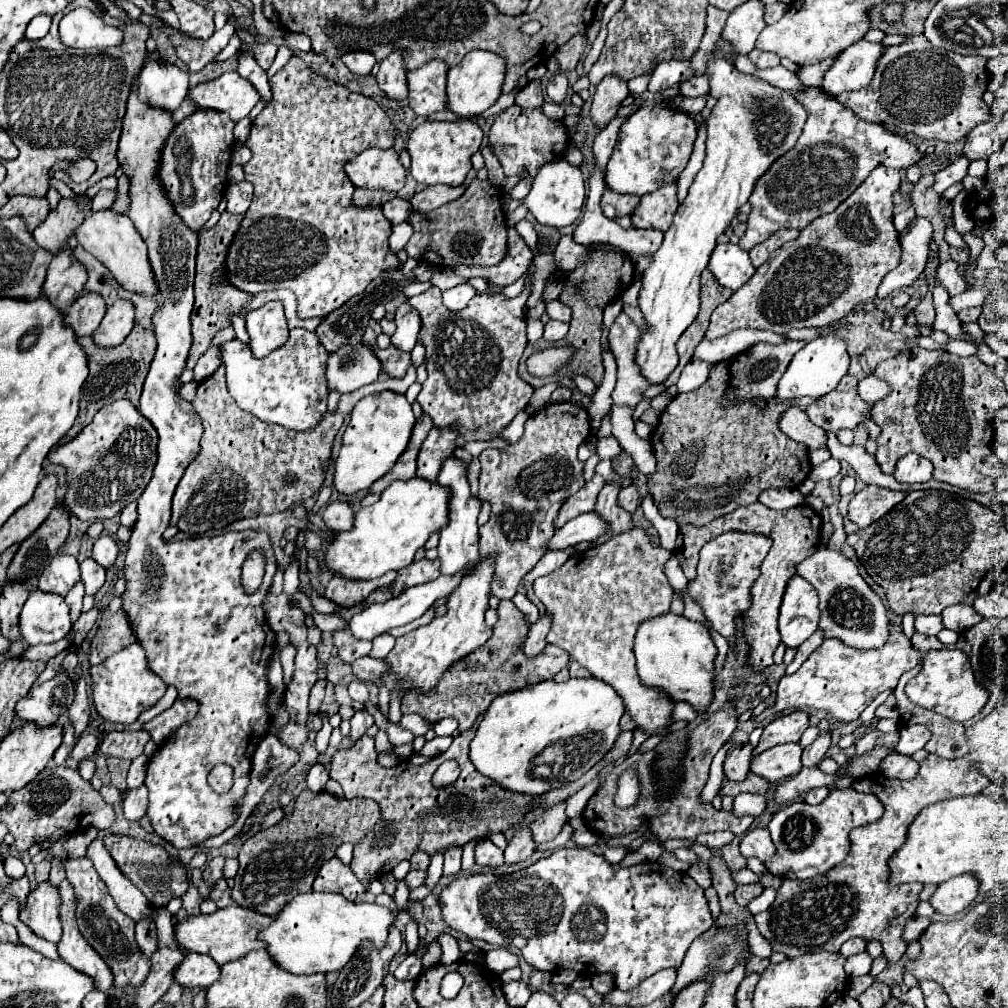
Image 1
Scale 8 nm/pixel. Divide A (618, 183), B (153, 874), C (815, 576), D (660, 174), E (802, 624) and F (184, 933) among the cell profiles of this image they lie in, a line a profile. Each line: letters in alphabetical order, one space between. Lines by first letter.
A D
B
C
E
F

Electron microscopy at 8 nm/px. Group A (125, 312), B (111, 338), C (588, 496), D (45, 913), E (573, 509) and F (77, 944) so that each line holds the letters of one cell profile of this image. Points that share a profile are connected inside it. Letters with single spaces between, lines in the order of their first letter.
A B
C E
D
F

